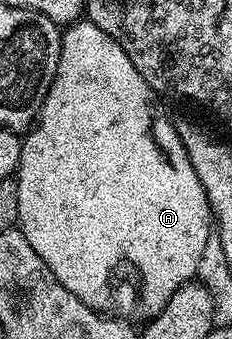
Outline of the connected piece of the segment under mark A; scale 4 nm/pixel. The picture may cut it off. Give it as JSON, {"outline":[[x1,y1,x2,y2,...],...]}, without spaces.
{"outline":[[80,18,75,23,66,25,61,35,63,41,57,62,57,74,49,86,49,94,33,127,21,140,23,149,17,169,19,185,17,227,25,234,29,246,33,246,37,254,41,254,45,266,53,270,53,278,57,278,57,282,61,282,61,286,65,286,69,294,81,298,85,306,89,306,95,312,126,318,131,322,136,322,135,320,150,322,157,314,161,314,161,310,165,310,169,298,173,298,173,294,181,285,196,279,201,254,205,251,205,242,209,242,209,238,213,235,211,204,207,201,205,190,189,162,189,154,185,154,185,146,179,137,178,127,166,120,167,112,159,105,161,103,159,93,151,89,149,82,145,82,141,74,137,74,137,66,129,62,129,54,125,54,125,50,121,50,119,43,109,38,105,30,101,30,86,18]]}

